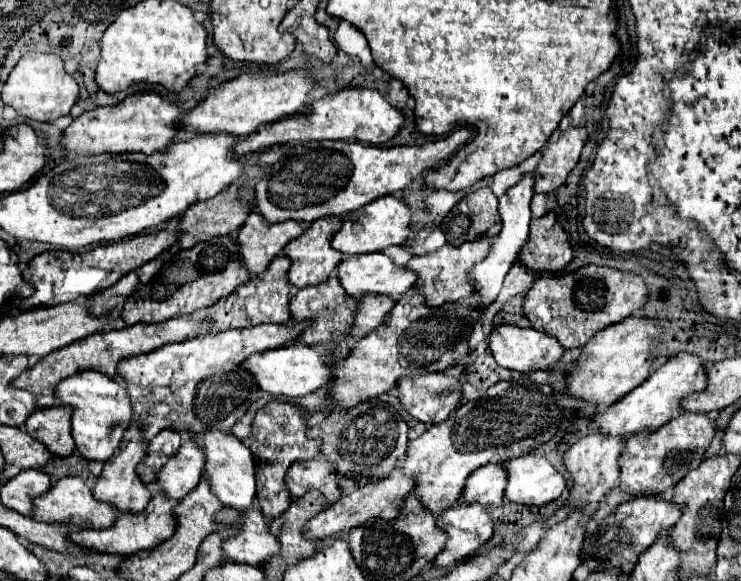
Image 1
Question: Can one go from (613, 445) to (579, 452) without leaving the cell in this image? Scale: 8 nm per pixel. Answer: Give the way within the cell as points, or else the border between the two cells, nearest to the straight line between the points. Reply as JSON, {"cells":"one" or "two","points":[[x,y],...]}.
{"cells":"one","points":[[596,449],[583,446]]}

